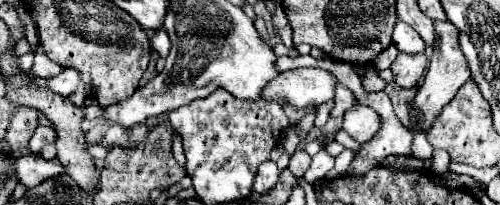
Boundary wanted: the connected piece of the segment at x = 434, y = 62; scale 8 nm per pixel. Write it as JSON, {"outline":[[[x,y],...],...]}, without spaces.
{"outline":[[[445,20],[445,22],[435,22],[435,34],[437,34],[437,40],[435,40],[435,48],[433,48],[433,58],[431,58],[431,64],[429,64],[429,70],[427,70],[427,76],[423,80],[423,86],[419,88],[417,96],[415,96],[415,108],[419,108],[423,114],[421,114],[421,126],[423,126],[423,132],[429,130],[431,122],[437,118],[437,114],[441,112],[443,106],[447,106],[453,96],[457,94],[457,90],[471,78],[471,72],[469,72],[469,66],[467,66],[467,60],[459,48],[459,34],[457,34],[457,28]]]}

